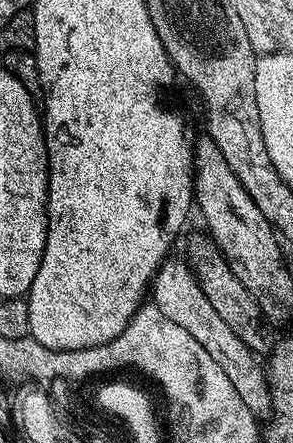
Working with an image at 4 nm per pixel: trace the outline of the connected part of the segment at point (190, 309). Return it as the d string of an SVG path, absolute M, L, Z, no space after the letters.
M182 257L174 258L166 258L154 274L152 299L154 295L153 306L159 316L167 324L188 329L188 333L196 337L200 345L204 345L204 353L208 353L214 366L220 368L224 377L228 377L230 390L237 393L239 404L245 407L249 414L255 417L269 416L272 410L270 381L263 364L261 367L260 364L254 363L255 352L250 351L248 345L244 345L244 341L240 341L240 337L236 337L232 328L216 314L216 309L208 302L208 297L204 297L204 289L200 289L189 262Z

